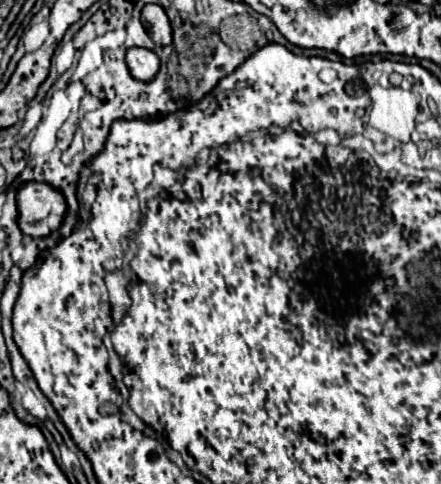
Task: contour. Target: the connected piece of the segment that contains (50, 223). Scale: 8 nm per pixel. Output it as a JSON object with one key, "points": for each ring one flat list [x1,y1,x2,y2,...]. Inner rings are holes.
{"points":[[24,183,16,191,18,227,30,237,44,237,60,227,64,219,64,197,44,183]]}

